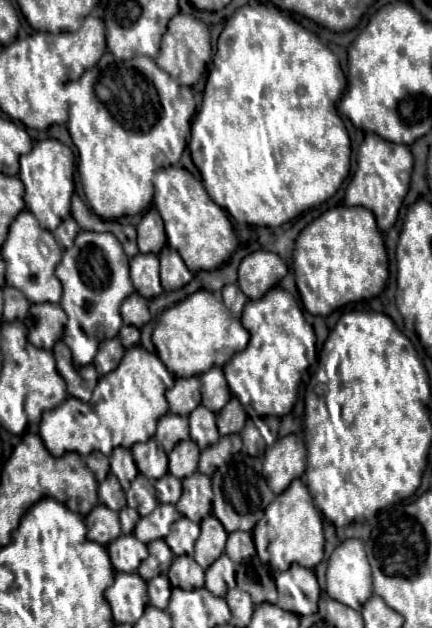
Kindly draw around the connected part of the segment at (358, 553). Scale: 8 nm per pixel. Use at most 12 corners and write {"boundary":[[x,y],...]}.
{"boundary":[[360,539],[328,559],[326,593],[360,611],[372,575]]}

